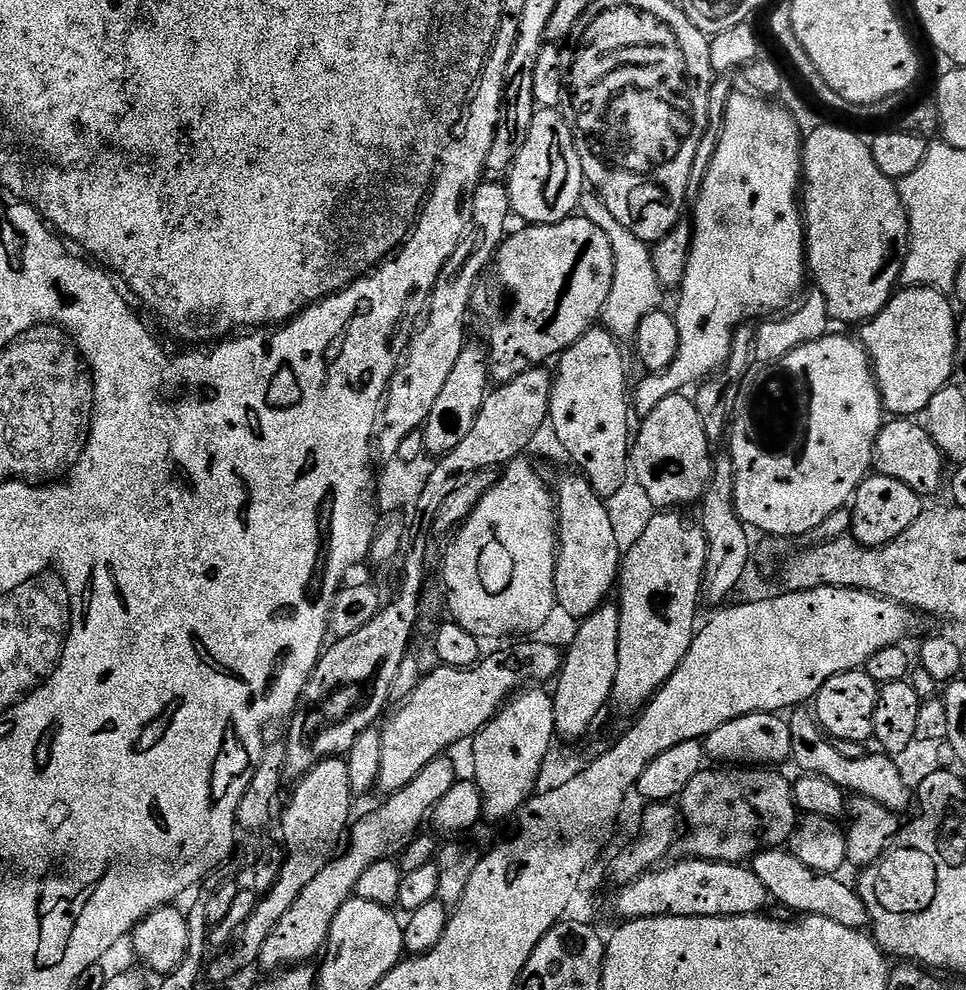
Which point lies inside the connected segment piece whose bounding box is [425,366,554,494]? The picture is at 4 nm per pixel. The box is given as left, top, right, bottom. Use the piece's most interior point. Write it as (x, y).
(513, 412)

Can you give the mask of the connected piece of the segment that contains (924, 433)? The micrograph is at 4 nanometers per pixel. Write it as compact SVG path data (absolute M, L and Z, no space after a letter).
M892 418L885 423L883 430L878 434L874 468L879 475L898 478L898 482L906 482L906 486L910 486L910 490L914 490L920 497L928 498L934 495L943 484L945 487L946 458L938 450L927 427L923 423L916 423L920 422L912 418Z

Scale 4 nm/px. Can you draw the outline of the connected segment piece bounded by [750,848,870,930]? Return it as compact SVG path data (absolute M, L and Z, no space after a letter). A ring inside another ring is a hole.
M780 848L761 850L752 857L750 867L758 878L762 878L762 886L766 886L769 897L788 908L800 912L804 916L821 916L830 918L830 922L838 922L842 926L850 926L861 930L869 927L868 911L862 902L859 891L842 881L835 875L810 870L795 854Z

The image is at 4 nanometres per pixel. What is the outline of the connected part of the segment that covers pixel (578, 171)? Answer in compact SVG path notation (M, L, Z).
M540 108L530 122L526 146L506 173L508 197L513 213L524 219L525 225L557 224L568 219L580 207L580 197L586 191L586 181L580 155L576 149L576 133L563 111Z

